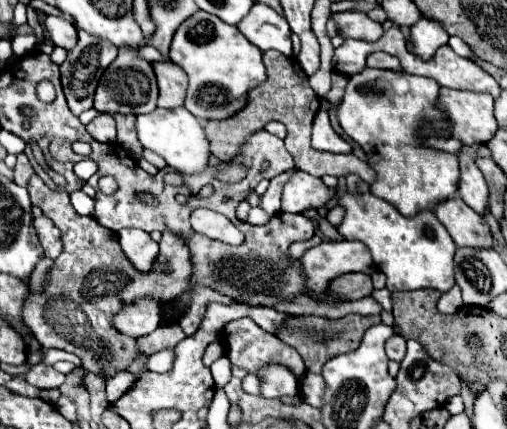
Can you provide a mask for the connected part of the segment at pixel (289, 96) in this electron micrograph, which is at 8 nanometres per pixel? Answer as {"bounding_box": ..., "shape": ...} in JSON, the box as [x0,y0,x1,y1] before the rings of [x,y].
{"bounding_box":[205,51,375,183],"shape":[[[265,51],[263,53],[263,63],[267,69],[267,79],[249,91],[247,105],[237,111],[233,117],[223,119],[223,121],[205,121],[205,135],[209,139],[209,151],[215,155],[219,161],[231,161],[235,153],[239,151],[241,143],[257,129],[263,129],[265,123],[269,121],[281,121],[287,127],[287,137],[285,137],[285,149],[293,155],[295,167],[305,167],[305,173],[311,173],[313,177],[323,177],[323,175],[347,175],[347,173],[357,173],[363,181],[373,183],[375,171],[361,159],[357,159],[353,153],[349,155],[335,155],[327,151],[317,151],[311,147],[311,123],[315,119],[317,109],[321,107],[319,97],[309,85],[307,75],[301,71],[295,59],[285,57],[277,51]]]}

